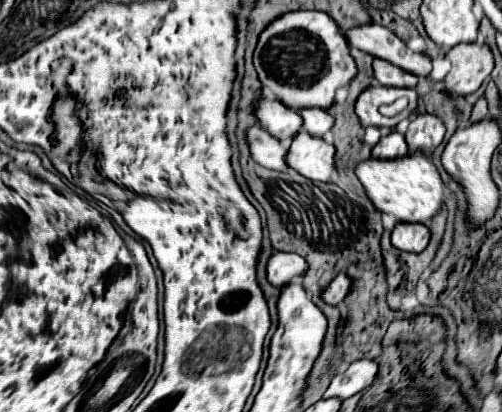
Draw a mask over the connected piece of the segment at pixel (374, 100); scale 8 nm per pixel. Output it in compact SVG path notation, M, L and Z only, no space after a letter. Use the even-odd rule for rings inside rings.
M370 86L358 96L358 100L356 100L356 114L358 114L358 118L360 118L364 128L368 128L368 126L396 128L396 124L400 120L408 118L416 110L416 106L418 106L418 94L412 88L386 88L386 86L376 86L374 88L374 86ZM400 96L406 96L410 100L408 108L402 114L398 114L394 118L386 118L386 116L382 116L378 112L378 108L382 104L392 104Z

